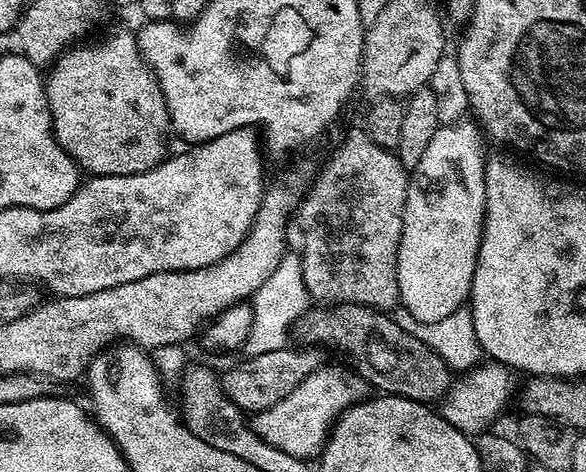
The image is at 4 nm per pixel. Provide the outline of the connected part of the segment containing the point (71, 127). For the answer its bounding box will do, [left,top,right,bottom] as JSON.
[54,30,170,176]

